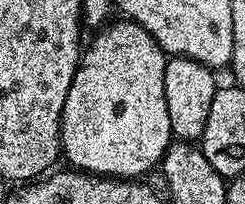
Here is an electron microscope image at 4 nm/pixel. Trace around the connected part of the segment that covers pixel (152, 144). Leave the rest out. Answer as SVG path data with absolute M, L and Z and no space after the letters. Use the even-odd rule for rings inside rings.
M121 18L116 22L110 22L96 33L97 36L90 44L84 45L81 54L81 63L75 70L75 78L71 82L71 90L67 90L67 102L63 102L63 114L61 115L61 152L70 160L72 167L77 170L84 170L93 173L94 176L111 176L122 180L133 180L141 178L144 172L149 172L160 165L165 152L169 149L171 141L174 139L171 130L171 114L167 114L167 94L163 90L163 74L165 73L165 61L167 53L159 47L155 42L155 38L151 38L151 34L147 34L147 30L143 30L143 26L139 26L131 19Z

